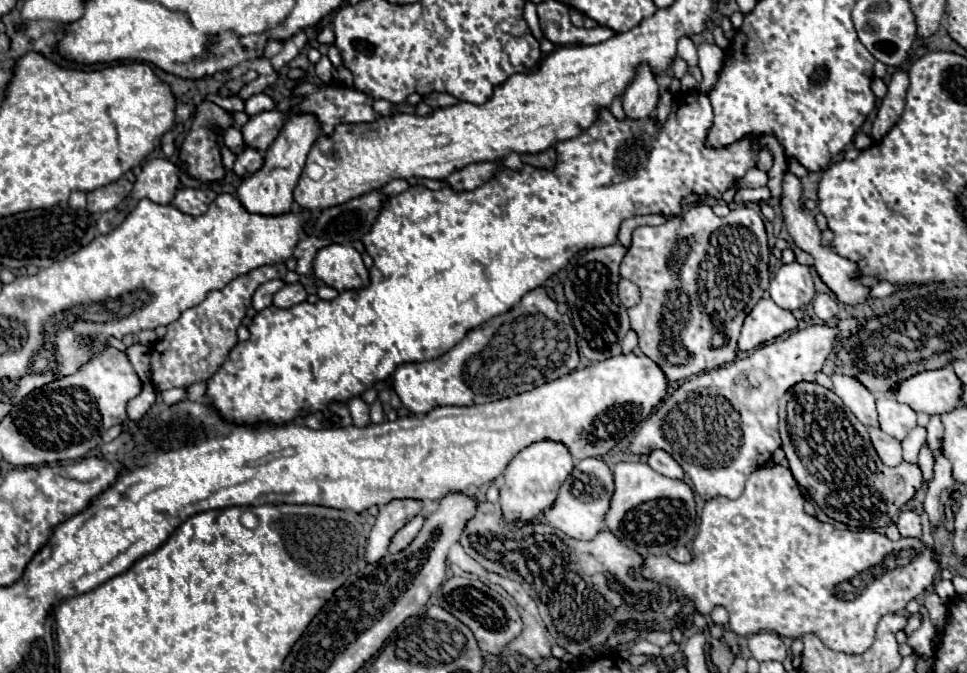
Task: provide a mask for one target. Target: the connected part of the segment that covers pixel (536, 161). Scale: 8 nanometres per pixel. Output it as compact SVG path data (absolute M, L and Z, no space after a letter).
M550 147L546 151L542 151L542 153L536 153L536 155L522 155L520 159L522 159L522 163L538 167L538 169L554 169L554 165L556 165L556 151Z

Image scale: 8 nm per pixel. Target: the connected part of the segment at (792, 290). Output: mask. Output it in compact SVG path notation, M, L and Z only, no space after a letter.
M796 261L790 265L782 265L780 271L772 277L768 293L772 301L782 309L796 311L806 307L816 293L810 269Z

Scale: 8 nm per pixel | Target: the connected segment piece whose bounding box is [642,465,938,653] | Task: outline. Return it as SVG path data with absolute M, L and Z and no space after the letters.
M764 465L748 477L742 497L714 497L706 501L700 529L694 539L692 563L681 564L672 559L672 567L668 567L668 557L646 557L642 575L688 597L704 615L716 605L722 605L730 613L732 633L740 637L772 631L782 637L796 639L806 633L814 633L834 651L862 653L872 645L874 629L882 615L902 611L908 601L916 599L928 585L932 585L938 563L920 539L890 541L886 535L872 529L856 533L836 529L830 523L822 523L816 517L806 515L802 503L804 497L790 469L782 465Z

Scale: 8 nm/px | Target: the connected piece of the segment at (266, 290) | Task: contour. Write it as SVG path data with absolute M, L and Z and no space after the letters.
M280 279L266 281L264 285L260 285L260 287L256 289L256 293L254 293L254 299L252 299L254 309L256 309L256 311L262 311L262 309L270 307L270 305L272 305L272 295L274 295L280 287L284 287L284 281L280 281Z

